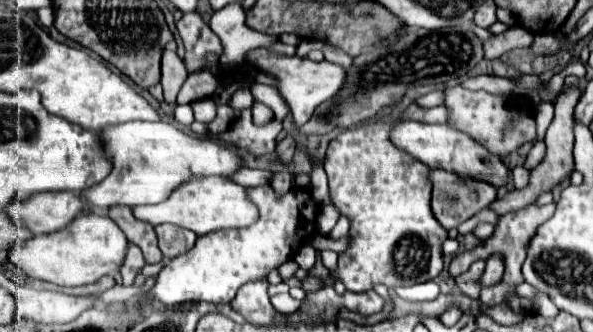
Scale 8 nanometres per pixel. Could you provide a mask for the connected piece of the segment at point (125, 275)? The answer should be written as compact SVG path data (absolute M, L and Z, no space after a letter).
M129 243L127 253L125 253L125 259L123 259L123 265L121 265L121 269L119 269L121 283L123 283L123 285L133 285L133 279L137 277L137 273L141 271L143 265L145 265L145 261L143 261L141 249L139 249L137 245Z

